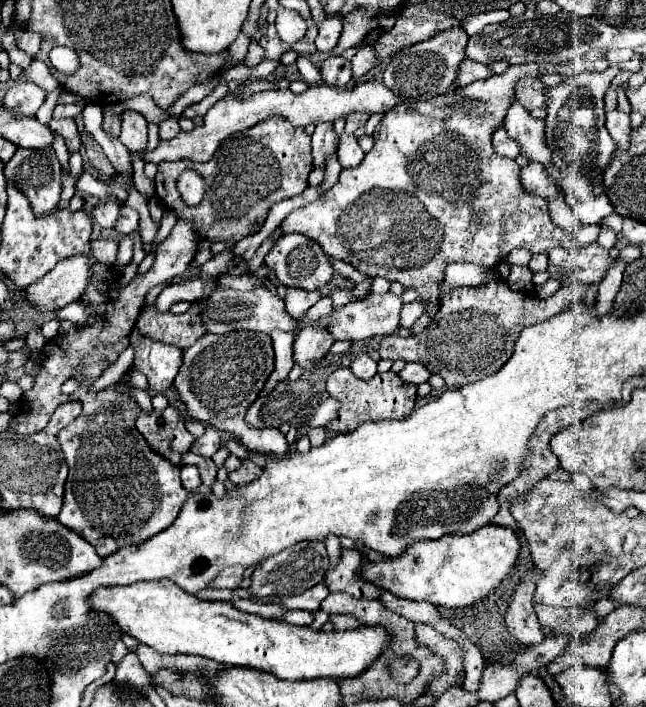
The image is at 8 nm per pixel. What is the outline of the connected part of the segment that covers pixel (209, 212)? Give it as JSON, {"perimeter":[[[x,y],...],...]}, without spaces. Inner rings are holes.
{"perimeter":[[[280,116],[268,118],[240,134],[230,136],[228,140],[224,140],[220,144],[220,148],[216,150],[216,154],[212,156],[212,160],[198,164],[192,160],[176,160],[176,162],[160,162],[158,166],[158,174],[156,174],[156,196],[170,208],[174,210],[174,214],[178,216],[178,220],[192,220],[196,224],[196,232],[200,232],[200,236],[204,236],[204,240],[208,242],[230,242],[232,246],[236,242],[240,242],[242,238],[254,234],[254,226],[258,222],[264,222],[268,216],[268,210],[272,208],[272,204],[282,202],[286,198],[292,198],[300,192],[306,190],[308,186],[308,176],[312,172],[312,146],[310,146],[310,136],[304,134],[300,128],[294,128],[290,122],[286,122]],[[186,168],[196,168],[196,172],[200,172],[200,176],[204,176],[204,182],[210,189],[205,193],[204,198],[197,207],[190,207],[182,202],[182,196],[176,188],[176,180],[180,176],[182,170]],[[216,174],[222,174],[224,180],[214,180]]]}

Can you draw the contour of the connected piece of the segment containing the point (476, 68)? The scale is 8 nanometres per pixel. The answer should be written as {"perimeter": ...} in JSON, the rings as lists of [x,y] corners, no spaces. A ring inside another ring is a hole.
{"perimeter":[[[462,60],[460,68],[458,68],[458,76],[456,76],[456,86],[468,86],[478,78],[486,78],[490,76],[490,70],[484,64],[476,64],[472,60]]]}

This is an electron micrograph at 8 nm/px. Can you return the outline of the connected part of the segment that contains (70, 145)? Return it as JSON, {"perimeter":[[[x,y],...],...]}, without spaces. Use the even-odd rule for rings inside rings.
{"perimeter":[[[52,120],[50,122],[50,130],[60,134],[66,140],[68,152],[78,152],[80,150],[82,140],[80,140],[80,132],[76,130],[76,122],[74,120]]]}

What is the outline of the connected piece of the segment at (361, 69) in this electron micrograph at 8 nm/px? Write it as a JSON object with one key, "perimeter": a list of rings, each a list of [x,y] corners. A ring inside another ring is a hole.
{"perimeter":[[[362,43],[360,50],[351,59],[352,76],[359,80],[376,64],[376,52],[373,46]]]}

